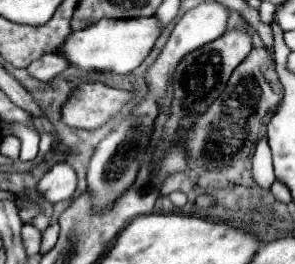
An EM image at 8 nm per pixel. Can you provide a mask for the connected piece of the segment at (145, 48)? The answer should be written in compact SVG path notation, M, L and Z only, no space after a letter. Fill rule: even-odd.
M129 18L129 20L99 20L85 30L71 32L71 36L57 48L57 54L65 54L69 64L81 70L107 70L115 74L129 74L151 52L161 26L155 18Z

